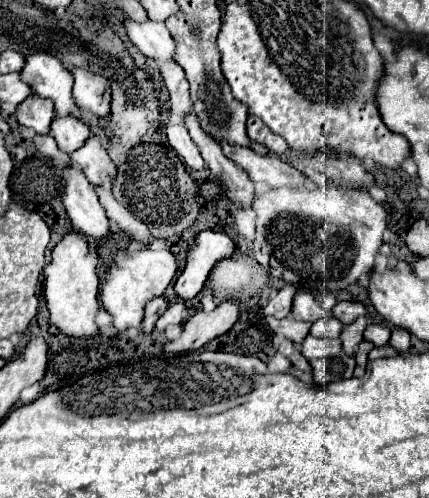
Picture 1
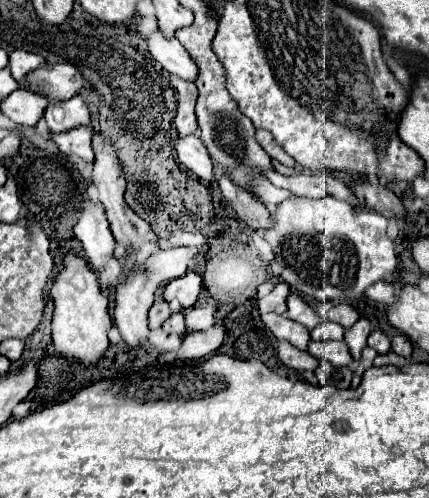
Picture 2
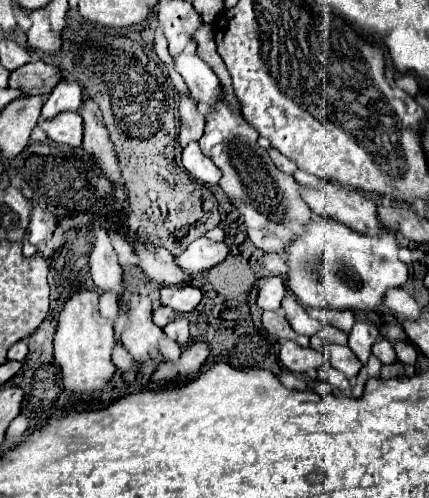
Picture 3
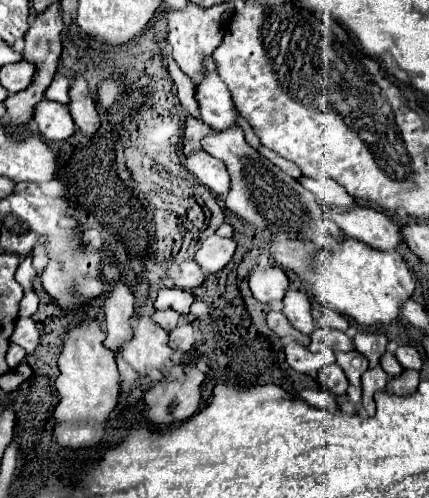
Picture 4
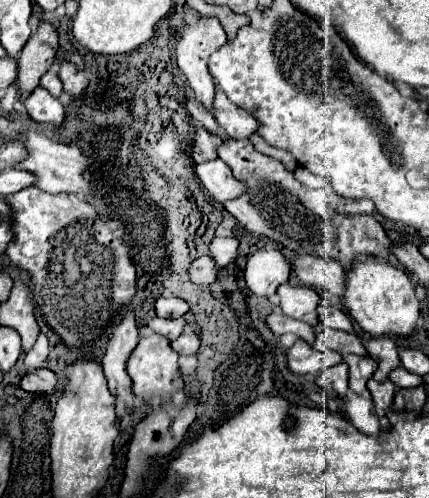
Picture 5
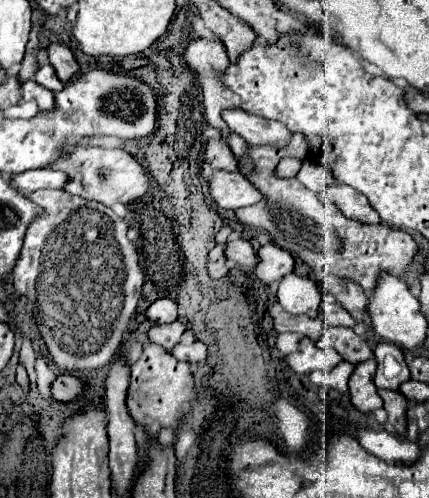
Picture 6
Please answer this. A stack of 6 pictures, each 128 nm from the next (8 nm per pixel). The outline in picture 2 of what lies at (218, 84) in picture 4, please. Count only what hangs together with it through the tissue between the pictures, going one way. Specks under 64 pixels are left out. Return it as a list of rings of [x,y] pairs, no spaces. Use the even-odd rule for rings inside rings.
[[[156,30],[150,36],[144,36],[144,42],[148,44],[152,58],[160,62],[164,70],[184,80],[196,80],[196,64],[192,64],[192,58],[176,38],[166,38],[162,30]]]

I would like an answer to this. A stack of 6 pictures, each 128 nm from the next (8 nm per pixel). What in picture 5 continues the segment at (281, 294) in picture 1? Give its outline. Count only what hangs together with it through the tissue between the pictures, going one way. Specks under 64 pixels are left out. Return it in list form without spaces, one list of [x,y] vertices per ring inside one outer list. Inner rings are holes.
[[[278,250],[254,252],[246,262],[246,286],[256,296],[270,298],[288,280],[290,264]]]

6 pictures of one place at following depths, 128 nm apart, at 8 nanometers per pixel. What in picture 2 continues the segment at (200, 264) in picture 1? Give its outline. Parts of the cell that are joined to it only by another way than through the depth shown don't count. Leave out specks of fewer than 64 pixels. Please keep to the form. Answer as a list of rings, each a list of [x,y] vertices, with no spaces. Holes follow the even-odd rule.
[[[188,272],[186,276],[172,280],[172,282],[164,288],[164,298],[166,298],[168,302],[176,298],[176,300],[182,304],[182,308],[190,308],[190,306],[194,306],[194,302],[198,300],[200,288],[202,288],[202,276],[196,274],[196,272]]]

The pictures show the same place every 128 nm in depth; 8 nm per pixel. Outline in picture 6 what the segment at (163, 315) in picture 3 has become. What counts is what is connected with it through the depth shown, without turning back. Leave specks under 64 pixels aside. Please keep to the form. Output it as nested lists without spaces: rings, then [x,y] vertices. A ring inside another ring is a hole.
[[[176,320],[176,322],[170,322],[170,324],[154,324],[148,332],[150,340],[164,346],[168,352],[174,348],[176,342],[180,342],[180,336],[184,334],[186,330],[186,324]]]

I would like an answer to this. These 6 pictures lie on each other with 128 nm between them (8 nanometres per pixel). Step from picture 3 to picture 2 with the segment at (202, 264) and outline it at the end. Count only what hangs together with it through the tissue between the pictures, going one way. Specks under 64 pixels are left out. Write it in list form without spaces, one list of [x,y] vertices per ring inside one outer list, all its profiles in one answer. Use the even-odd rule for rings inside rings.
[[[172,248],[172,250],[156,250],[146,260],[144,268],[136,268],[134,276],[122,280],[114,290],[114,324],[118,326],[124,342],[128,346],[140,346],[150,330],[148,330],[148,310],[154,304],[156,288],[168,278],[180,278],[186,274],[190,264],[188,248]]]

